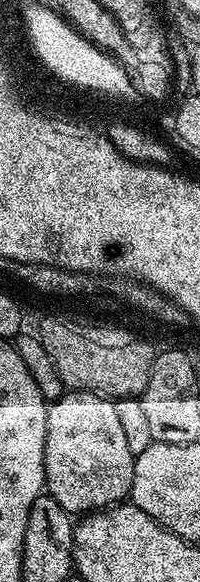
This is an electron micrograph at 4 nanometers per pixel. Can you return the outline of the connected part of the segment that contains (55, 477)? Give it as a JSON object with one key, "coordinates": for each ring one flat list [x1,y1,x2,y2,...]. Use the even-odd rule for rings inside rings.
{"coordinates":[[75,390,65,391,62,398,51,401,48,405,48,417,46,418,46,462,44,463,44,482,47,495,62,506,70,514,91,514,101,510,107,510,123,501,132,491,132,479,134,478,134,462,136,457,132,455,130,445,126,443,126,437,122,431,122,425,118,419,118,410,115,403,107,396,96,396,93,392,77,392]]}

